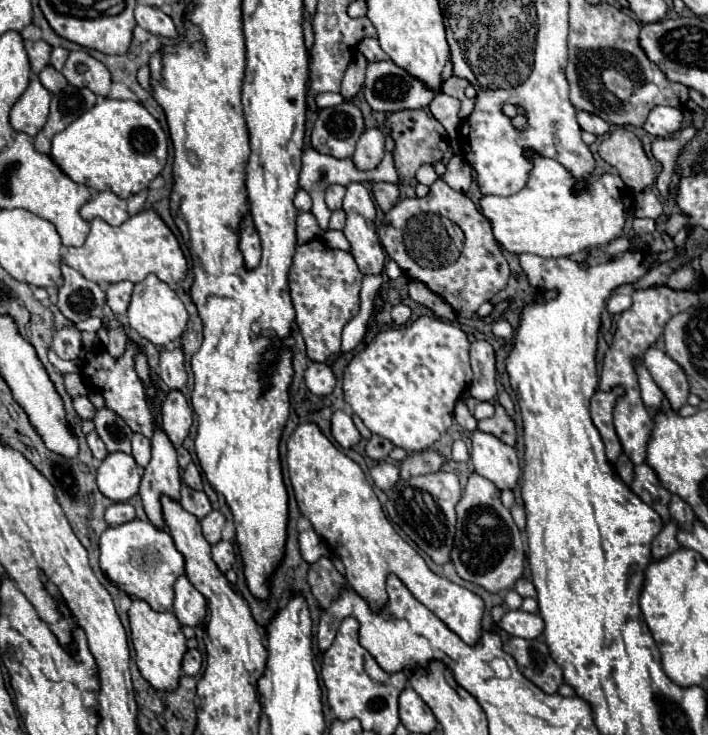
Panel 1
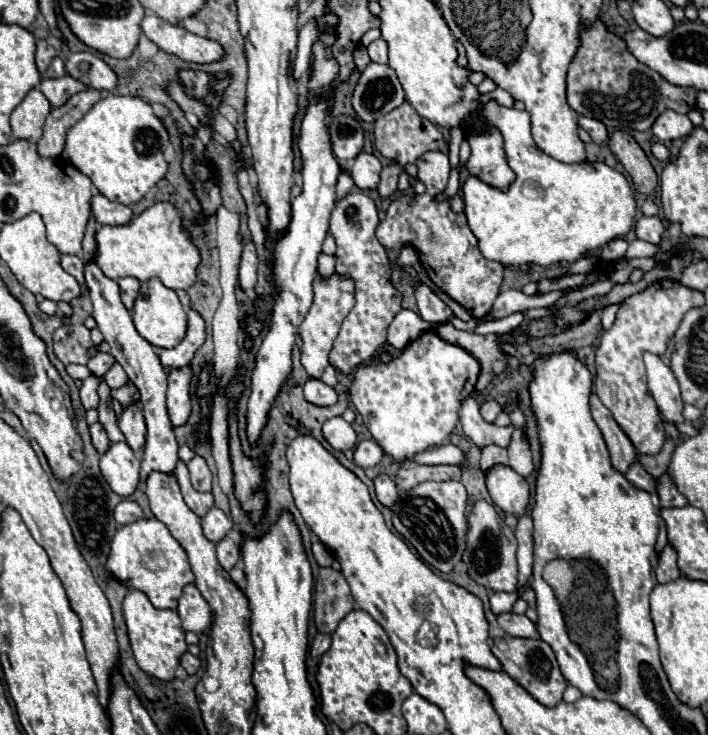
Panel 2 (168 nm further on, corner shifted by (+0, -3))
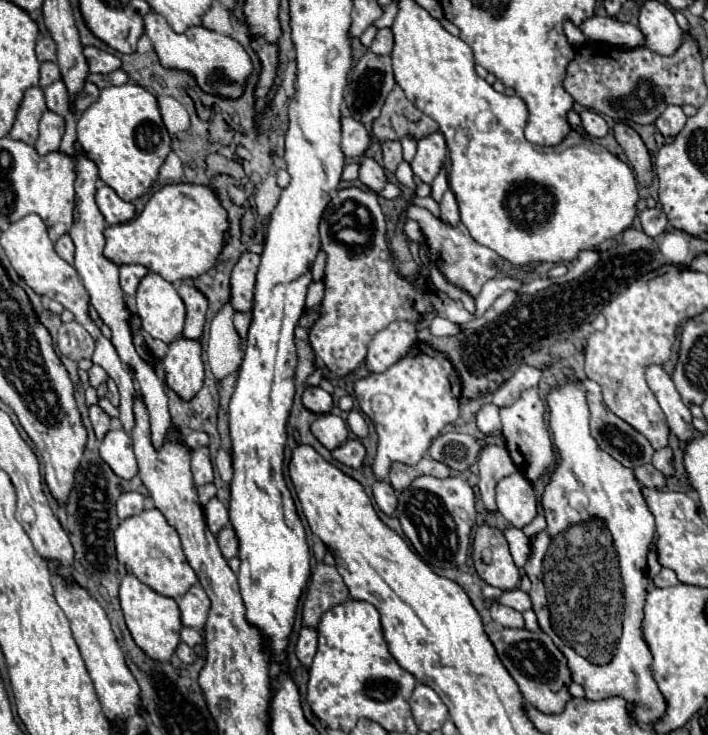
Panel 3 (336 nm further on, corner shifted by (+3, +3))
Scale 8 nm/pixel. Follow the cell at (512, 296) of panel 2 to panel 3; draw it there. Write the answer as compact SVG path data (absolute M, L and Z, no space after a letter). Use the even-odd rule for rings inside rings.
M392 322L388 328L380 330L366 354L368 372L380 374L396 364L416 342L416 326L410 322Z

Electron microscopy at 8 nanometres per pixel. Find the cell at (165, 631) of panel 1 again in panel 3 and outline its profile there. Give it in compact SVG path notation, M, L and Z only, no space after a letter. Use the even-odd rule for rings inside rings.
M126 574L120 584L120 604L122 604L124 618L126 618L126 626L132 632L134 642L152 660L168 662L176 646L180 644L180 630L182 630L182 620L180 620L180 610L178 610L176 600L154 592L150 586L142 584L136 576Z

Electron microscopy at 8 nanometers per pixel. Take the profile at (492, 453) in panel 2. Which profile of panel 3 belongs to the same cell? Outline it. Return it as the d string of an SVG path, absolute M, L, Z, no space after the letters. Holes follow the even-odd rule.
M490 444L480 452L480 462L478 462L480 484L478 486L480 486L482 502L488 512L496 512L496 500L494 500L496 482L500 482L500 478L506 478L514 472L518 472L518 468L510 460L504 446Z

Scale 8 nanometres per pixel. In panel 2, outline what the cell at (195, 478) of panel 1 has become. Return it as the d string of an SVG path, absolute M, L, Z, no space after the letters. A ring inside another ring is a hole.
M195 456L189 464L187 464L189 472L191 472L191 484L197 492L209 492L211 490L211 472L205 464L205 460L201 456Z

